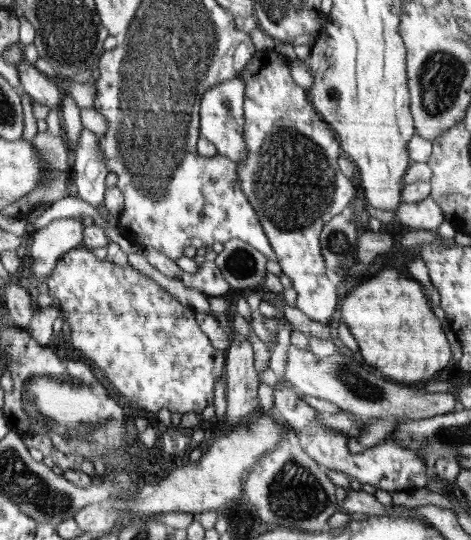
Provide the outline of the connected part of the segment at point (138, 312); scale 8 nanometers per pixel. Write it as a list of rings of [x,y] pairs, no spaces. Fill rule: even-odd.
[[[83,246],[78,248],[72,248],[72,250],[64,253],[62,258],[56,261],[55,267],[52,272],[45,278],[45,290],[55,300],[56,306],[61,310],[63,318],[66,318],[66,322],[70,325],[70,339],[74,348],[77,348],[81,354],[84,354],[84,358],[88,358],[96,368],[100,368],[104,372],[108,382],[124,396],[128,398],[131,403],[134,403],[134,407],[141,408],[143,412],[150,412],[157,416],[161,408],[168,408],[172,412],[180,412],[182,415],[187,412],[200,413],[213,402],[214,398],[214,386],[216,386],[216,380],[224,376],[224,360],[227,360],[227,354],[224,354],[225,349],[217,349],[215,345],[211,343],[209,336],[200,330],[199,324],[196,324],[196,318],[194,318],[194,312],[190,310],[190,307],[182,306],[178,299],[174,296],[170,296],[162,286],[158,286],[156,281],[150,279],[150,277],[143,273],[133,269],[130,265],[128,267],[116,266],[113,262],[107,259],[100,259],[92,253],[92,250],[86,249]]]

